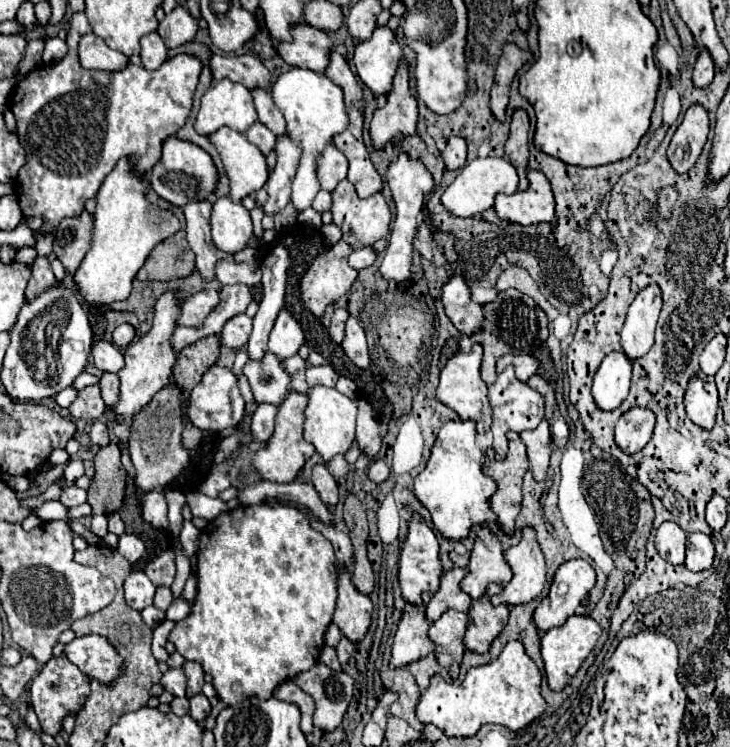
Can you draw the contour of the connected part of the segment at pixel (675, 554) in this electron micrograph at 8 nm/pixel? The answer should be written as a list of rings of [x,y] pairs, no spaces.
[[[665,521],[657,529],[655,547],[665,561],[673,565],[681,565],[685,559],[685,531],[677,523]]]

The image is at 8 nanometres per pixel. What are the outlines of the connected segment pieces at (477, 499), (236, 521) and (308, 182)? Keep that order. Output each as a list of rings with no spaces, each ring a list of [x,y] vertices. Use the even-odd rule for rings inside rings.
[[[473,421],[445,423],[431,449],[427,467],[415,477],[415,497],[431,513],[435,529],[447,539],[465,539],[471,525],[497,519],[489,507],[489,497],[495,493],[497,485],[481,471],[483,451],[475,443],[475,433]]]
[[[253,505],[253,507],[237,507],[233,511],[221,513],[217,519],[213,519],[199,537],[199,551],[197,551],[197,597],[191,605],[191,613],[177,621],[175,627],[169,633],[169,641],[175,645],[177,653],[181,653],[189,661],[201,663],[203,671],[213,677],[213,687],[217,691],[217,697],[225,705],[237,705],[249,697],[257,697],[261,701],[269,699],[275,691],[275,687],[283,681],[293,679],[297,673],[303,673],[311,669],[317,663],[317,657],[323,649],[323,635],[329,627],[329,621],[335,611],[335,599],[337,599],[337,589],[335,589],[335,553],[333,545],[329,539],[325,539],[319,531],[311,529],[309,519],[295,507],[291,505]]]
[[[289,69],[287,73],[281,73],[277,81],[273,83],[271,97],[287,121],[289,135],[299,139],[303,147],[301,165],[295,175],[293,195],[291,195],[291,201],[297,207],[297,211],[303,211],[311,207],[313,197],[319,191],[319,181],[317,181],[317,171],[315,171],[317,157],[321,155],[325,145],[331,143],[335,133],[341,133],[347,129],[349,121],[347,121],[345,103],[343,103],[343,91],[321,73],[315,73],[309,69]]]

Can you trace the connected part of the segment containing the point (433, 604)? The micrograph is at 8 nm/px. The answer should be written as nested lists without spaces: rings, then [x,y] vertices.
[[[451,569],[441,577],[441,589],[431,597],[427,605],[427,621],[437,621],[447,609],[467,611],[471,607],[471,597],[461,591],[459,583],[467,575],[467,569]]]

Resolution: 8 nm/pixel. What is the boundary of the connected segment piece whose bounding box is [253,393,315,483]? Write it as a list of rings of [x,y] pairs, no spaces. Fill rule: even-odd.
[[[289,393],[285,401],[279,405],[277,421],[275,421],[275,433],[271,439],[261,447],[253,457],[253,467],[261,475],[261,479],[273,481],[273,483],[291,483],[305,461],[315,455],[315,449],[311,443],[303,439],[303,409],[307,405],[307,395],[301,393]]]

